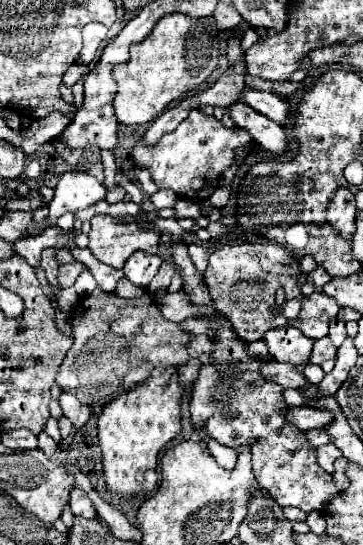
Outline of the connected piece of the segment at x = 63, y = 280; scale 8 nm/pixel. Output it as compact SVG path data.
M75 261L69 265L61 265L59 267L59 275L57 275L57 285L59 289L69 289L75 285L75 279L79 277L79 273L83 271L83 263Z

